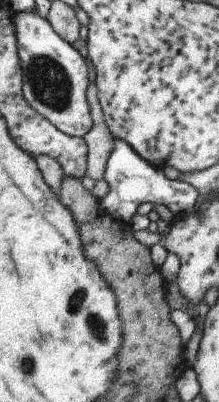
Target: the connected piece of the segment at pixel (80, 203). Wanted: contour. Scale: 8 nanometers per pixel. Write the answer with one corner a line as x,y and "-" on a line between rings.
63,175
58,195
78,225
95,221
100,211
100,204
97,198
94,199
92,192
83,186
81,179

